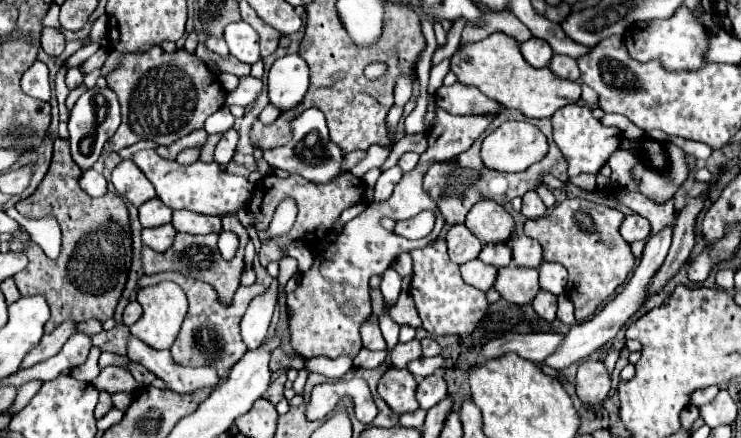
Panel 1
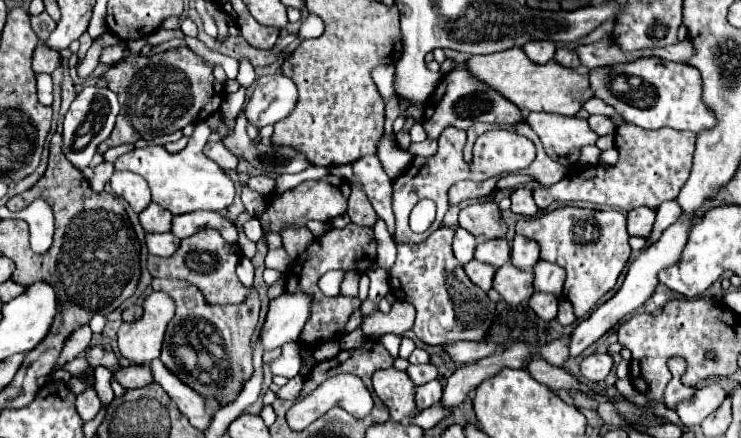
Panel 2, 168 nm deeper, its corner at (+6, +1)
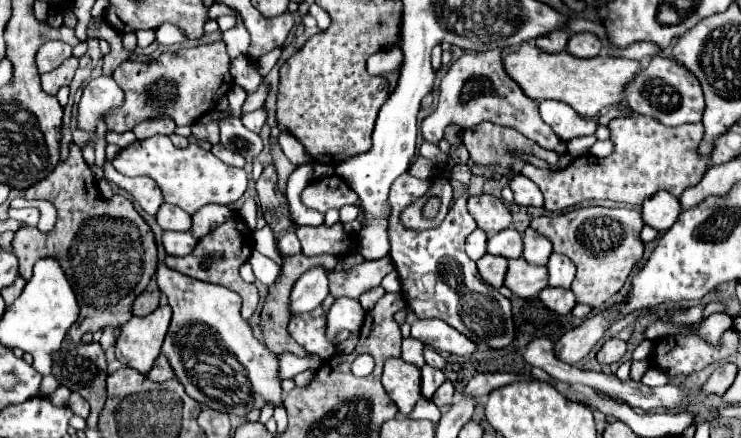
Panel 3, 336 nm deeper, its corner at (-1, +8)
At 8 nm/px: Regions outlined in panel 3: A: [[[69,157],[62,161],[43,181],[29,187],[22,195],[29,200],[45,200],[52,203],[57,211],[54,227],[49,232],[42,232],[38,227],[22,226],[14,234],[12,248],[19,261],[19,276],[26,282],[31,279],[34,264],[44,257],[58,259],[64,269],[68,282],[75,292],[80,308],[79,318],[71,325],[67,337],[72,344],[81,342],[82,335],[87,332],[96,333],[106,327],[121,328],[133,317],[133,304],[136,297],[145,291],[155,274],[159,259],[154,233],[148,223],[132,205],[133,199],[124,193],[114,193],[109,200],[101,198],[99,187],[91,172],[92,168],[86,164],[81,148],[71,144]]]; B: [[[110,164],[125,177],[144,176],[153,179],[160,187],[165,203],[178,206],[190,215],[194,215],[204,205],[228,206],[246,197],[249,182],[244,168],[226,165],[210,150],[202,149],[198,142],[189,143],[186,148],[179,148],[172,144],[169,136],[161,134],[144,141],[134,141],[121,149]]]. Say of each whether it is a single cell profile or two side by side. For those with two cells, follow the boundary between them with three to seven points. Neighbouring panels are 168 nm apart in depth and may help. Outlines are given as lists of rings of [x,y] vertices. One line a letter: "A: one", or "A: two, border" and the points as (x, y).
A: one
B: one

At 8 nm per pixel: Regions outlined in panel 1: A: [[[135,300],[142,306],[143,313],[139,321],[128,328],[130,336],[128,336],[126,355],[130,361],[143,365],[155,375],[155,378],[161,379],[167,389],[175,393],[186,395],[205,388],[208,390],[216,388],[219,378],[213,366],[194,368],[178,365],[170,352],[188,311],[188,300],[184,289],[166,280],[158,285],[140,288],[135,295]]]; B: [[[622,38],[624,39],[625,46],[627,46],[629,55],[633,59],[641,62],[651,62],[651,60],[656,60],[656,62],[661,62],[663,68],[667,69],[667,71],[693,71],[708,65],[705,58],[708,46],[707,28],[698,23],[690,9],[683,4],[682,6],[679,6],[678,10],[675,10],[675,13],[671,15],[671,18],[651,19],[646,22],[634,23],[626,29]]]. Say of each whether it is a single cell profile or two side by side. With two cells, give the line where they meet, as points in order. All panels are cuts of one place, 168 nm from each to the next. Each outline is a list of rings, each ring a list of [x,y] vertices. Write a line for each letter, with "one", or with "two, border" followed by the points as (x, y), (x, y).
A: two, border (130, 336), (133, 335), (153, 348), (167, 348), (169, 350)
B: one

